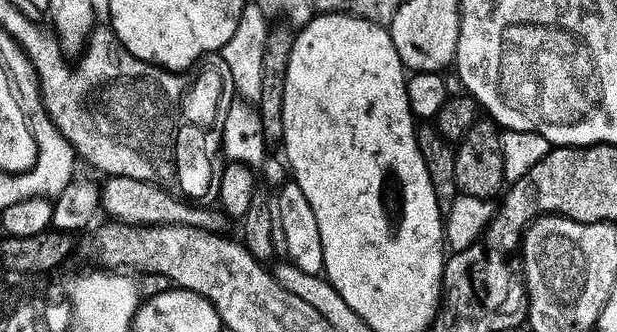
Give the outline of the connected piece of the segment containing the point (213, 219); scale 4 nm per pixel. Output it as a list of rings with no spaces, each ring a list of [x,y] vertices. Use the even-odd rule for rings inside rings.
[[[115,176],[105,181],[105,186],[101,189],[101,211],[110,215],[111,221],[120,224],[137,224],[142,228],[157,228],[164,224],[179,224],[189,228],[199,228],[205,232],[215,234],[225,233],[227,230],[227,217],[221,211],[213,212],[208,206],[199,206],[181,195],[173,196],[170,192],[162,189],[161,183],[140,182],[136,178],[124,178]]]

